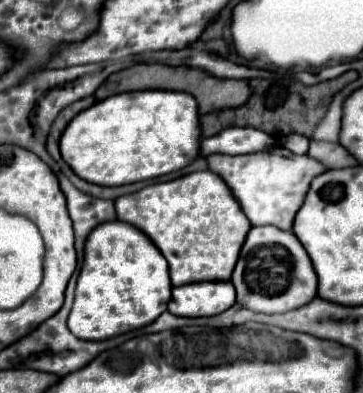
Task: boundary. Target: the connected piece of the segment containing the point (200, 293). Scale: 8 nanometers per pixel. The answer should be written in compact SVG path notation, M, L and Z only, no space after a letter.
M204 281L172 289L168 311L178 317L212 317L236 303L236 291L230 281Z

